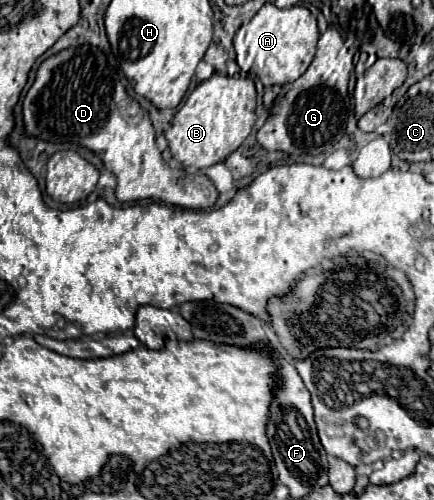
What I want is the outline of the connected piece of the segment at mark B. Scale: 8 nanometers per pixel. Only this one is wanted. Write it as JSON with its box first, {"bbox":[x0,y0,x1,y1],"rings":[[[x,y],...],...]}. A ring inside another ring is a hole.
{"bbox":[165,73,257,170],"rings":[[[245,73],[232,77],[213,74],[209,80],[203,80],[189,94],[187,102],[175,112],[165,130],[165,138],[169,140],[169,150],[173,158],[187,168],[195,166],[197,170],[223,162],[249,136],[257,120],[255,98],[255,84]]]}

